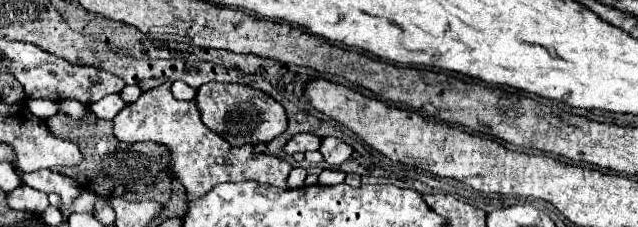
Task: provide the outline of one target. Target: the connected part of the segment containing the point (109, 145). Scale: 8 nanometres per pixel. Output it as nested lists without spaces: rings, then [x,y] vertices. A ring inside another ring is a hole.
[[[58,111],[46,123],[52,133],[70,139],[80,147],[84,161],[78,167],[54,167],[56,173],[74,179],[80,189],[98,193],[102,197],[118,195],[128,201],[152,199],[162,205],[168,203],[172,179],[164,175],[164,167],[168,167],[168,151],[164,151],[164,147],[158,147],[156,143],[120,143],[112,135],[112,121],[98,119],[94,113],[88,113],[88,117],[82,121],[74,121],[72,117]],[[148,179],[160,179],[160,183],[156,183],[156,187],[146,187]]]

